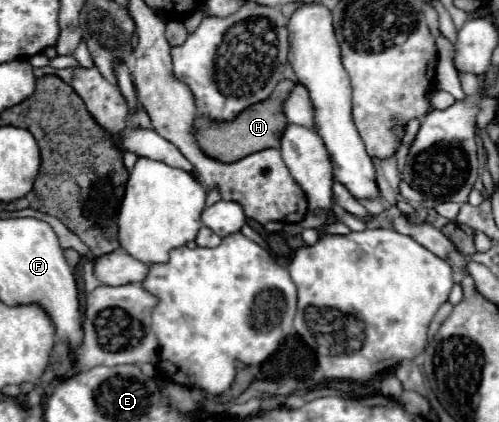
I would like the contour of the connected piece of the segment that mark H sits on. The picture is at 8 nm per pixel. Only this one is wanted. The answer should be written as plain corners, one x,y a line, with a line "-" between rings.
283,79
273,95
261,103
255,103
253,107
247,107
245,111
241,111
241,115
237,115
233,121
211,121
207,117
197,117
195,119
195,139
199,143
199,147
205,151
205,155
223,161
223,163
233,163
237,159
243,159
245,155
251,155
255,151
263,151
269,147
279,149
281,143
281,135
287,127
287,119
285,113
281,111
285,99
289,97
289,91
293,91
295,83
289,79

